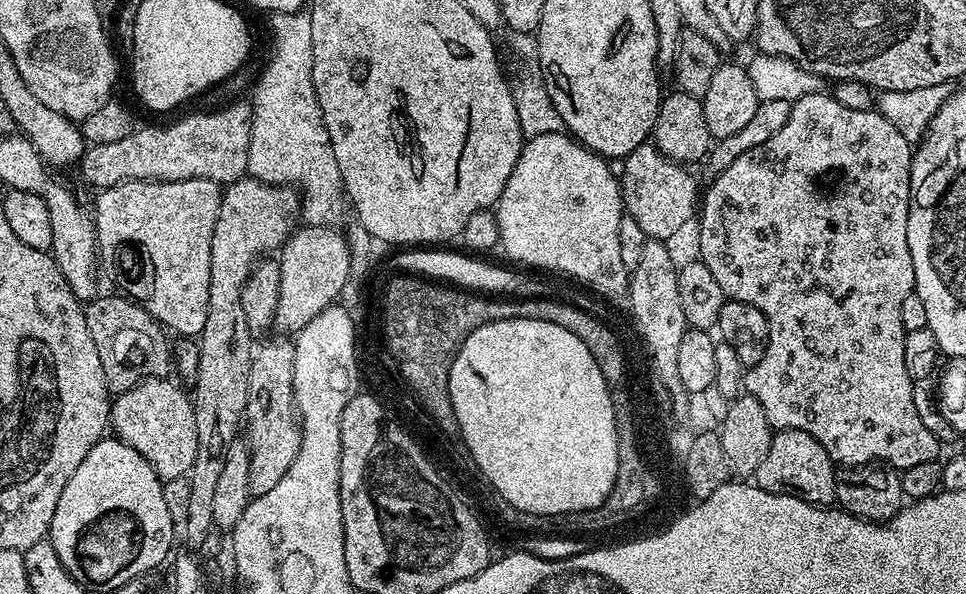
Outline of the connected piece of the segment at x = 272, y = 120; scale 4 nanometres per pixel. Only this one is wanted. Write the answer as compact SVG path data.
M301 10L299 12L277 12L271 17L272 20L272 57L268 60L268 65L264 68L264 73L260 76L260 81L256 84L256 89L252 92L250 103L252 106L252 137L250 138L250 150L248 151L248 171L247 175L262 183L283 185L283 186L299 186L304 187L302 190L302 207L299 209L299 217L307 226L329 226L339 225L339 220L344 215L349 215L350 205L347 195L344 191L344 183L342 182L342 174L338 170L338 162L334 162L334 150L328 145L328 131L326 130L326 122L322 110L318 106L318 94L314 94L314 78L312 71L314 70L314 50L312 49L312 27L310 26L310 18L308 12Z

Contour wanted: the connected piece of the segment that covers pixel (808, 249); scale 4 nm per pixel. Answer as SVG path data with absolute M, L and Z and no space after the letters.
M827 91L814 94L806 94L806 98L798 98L792 101L792 109L790 110L790 120L786 122L786 126L782 126L782 130L778 130L778 134L774 134L774 138L770 138L767 142L762 142L762 146L754 146L754 150L746 150L746 154L738 154L738 158L734 158L734 162L730 162L730 166L726 166L726 170L722 170L722 174L718 174L711 181L712 185L708 188L708 193L703 193L702 203L698 208L698 220L700 216L700 252L699 259L704 261L704 264L710 270L710 274L714 274L714 279L717 280L718 286L722 286L725 297L738 302L746 302L750 306L758 306L758 310L762 310L762 314L766 314L766 322L770 326L770 338L766 342L766 354L762 354L762 362L758 362L752 368L747 369L744 374L744 388L747 395L756 396L758 402L762 402L762 410L766 410L766 418L772 423L773 429L779 430L782 428L793 428L794 430L806 430L806 434L810 434L814 438L818 438L818 442L822 442L822 446L826 450L826 454L830 454L833 462L840 466L856 465L864 466L869 462L879 462L881 465L897 470L903 470L910 466L919 466L922 462L930 462L937 459L941 454L942 445L938 438L934 438L934 434L930 434L930 430L926 430L926 426L922 422L922 418L918 418L918 409L914 406L914 390L912 389L914 381L910 378L910 374L906 374L906 357L902 351L904 345L904 327L902 326L902 302L906 299L906 294L914 291L916 283L914 282L914 262L910 258L910 242L906 242L906 222L908 221L908 207L912 199L910 198L910 166L912 165L912 154L914 151L913 145L908 144L906 138L902 136L891 122L876 110L867 112L864 108L851 108L848 104L843 104L840 100L835 100L834 97L828 96Z

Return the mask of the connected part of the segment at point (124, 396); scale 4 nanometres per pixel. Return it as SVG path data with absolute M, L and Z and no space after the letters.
M168 378L143 380L130 390L119 393L110 404L111 431L116 431L113 433L122 442L126 442L126 446L138 450L138 454L142 454L142 458L146 458L146 462L150 462L150 466L160 476L161 481L189 475L194 466L198 443L193 397L187 391L184 393L178 385L171 384L170 381L171 379Z

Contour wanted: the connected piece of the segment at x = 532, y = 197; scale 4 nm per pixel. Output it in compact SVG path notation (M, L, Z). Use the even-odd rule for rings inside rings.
M551 132L550 134L529 137L520 149L518 162L515 163L514 170L511 171L510 178L507 179L506 186L497 201L502 204L502 208L500 208L500 224L502 224L504 242L510 254L520 258L520 260L524 260L524 262L534 262L534 264L544 264L544 266L554 266L554 268L564 268L568 272L574 272L580 278L586 278L586 280L590 280L590 283L594 282L594 292L597 295L623 297L627 293L628 277L630 275L629 269L624 267L622 263L620 226L624 217L623 200L620 194L619 179L614 172L612 174L607 164L609 163L603 157L585 148L583 144L567 133Z

